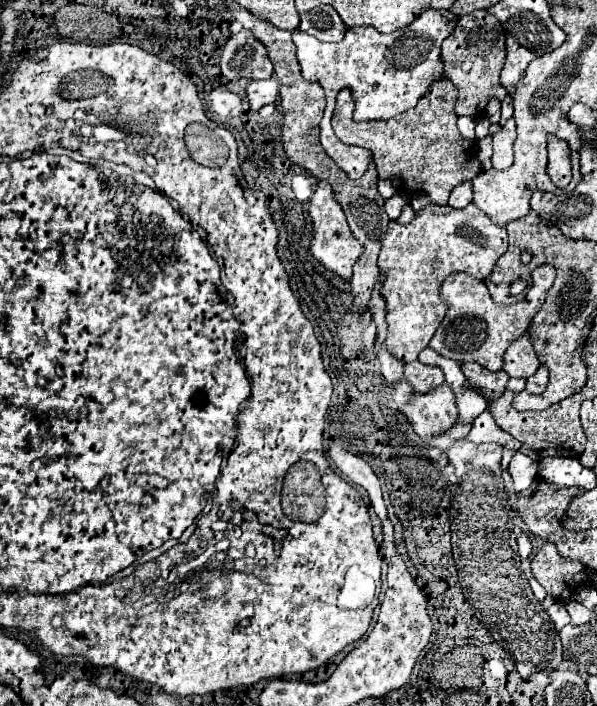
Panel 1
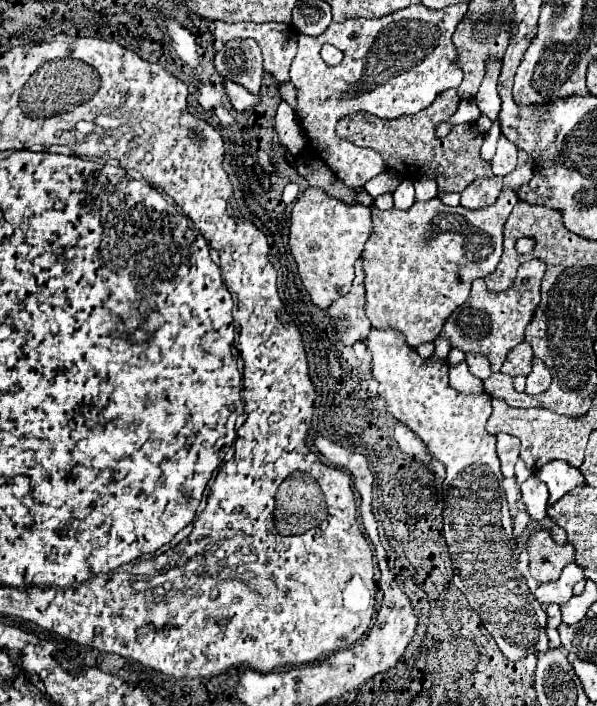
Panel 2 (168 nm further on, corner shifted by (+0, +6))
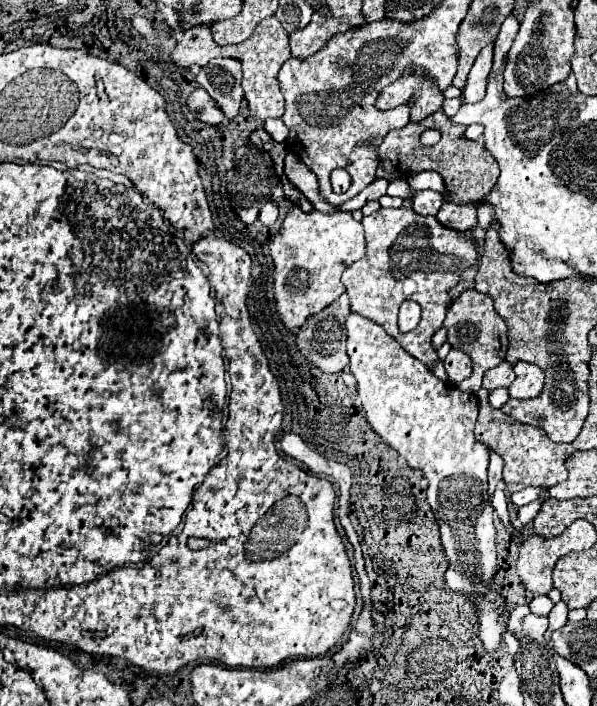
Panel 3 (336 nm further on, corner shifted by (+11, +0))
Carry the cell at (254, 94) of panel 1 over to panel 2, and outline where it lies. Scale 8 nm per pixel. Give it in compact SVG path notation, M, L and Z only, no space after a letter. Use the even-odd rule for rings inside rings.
M225 81L225 93L227 93L227 97L231 101L231 107L235 111L247 111L255 103L261 101L259 95L251 95L251 93L247 93L247 89L243 89L241 85L235 85L231 81Z

